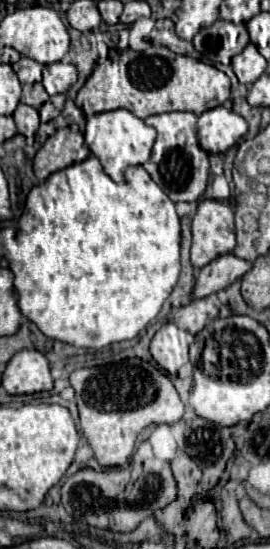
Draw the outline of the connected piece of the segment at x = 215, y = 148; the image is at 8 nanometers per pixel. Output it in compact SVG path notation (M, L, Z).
M223 106L203 112L197 122L199 146L209 154L225 154L245 134L247 122Z

